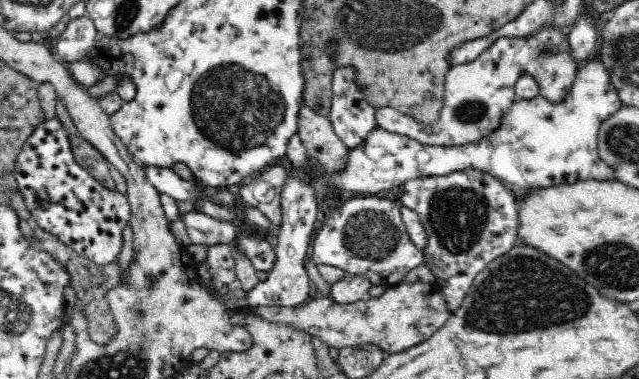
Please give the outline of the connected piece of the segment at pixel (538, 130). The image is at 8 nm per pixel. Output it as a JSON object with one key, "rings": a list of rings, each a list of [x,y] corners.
{"rings":[[[594,53],[581,63],[568,95],[560,103],[540,95],[531,100],[518,97],[504,114],[499,129],[481,141],[464,146],[423,145],[398,133],[381,128],[372,130],[362,147],[350,150],[346,171],[332,175],[328,181],[347,195],[352,192],[374,195],[416,177],[480,171],[500,180],[522,207],[532,189],[550,189],[586,180],[616,180],[614,170],[598,154],[598,133],[602,122],[622,106],[607,67]]]}

